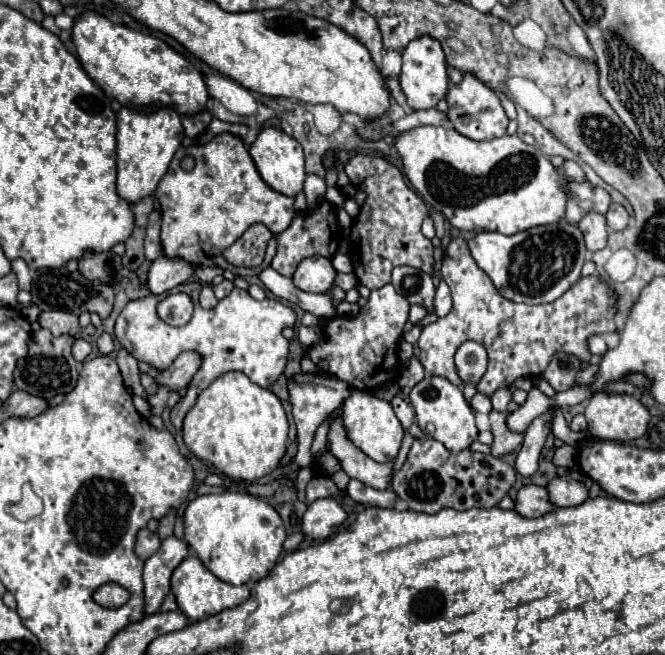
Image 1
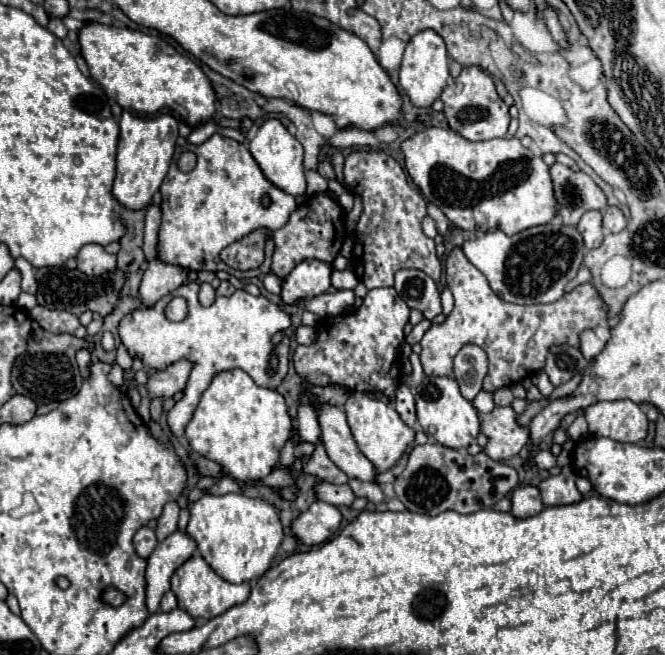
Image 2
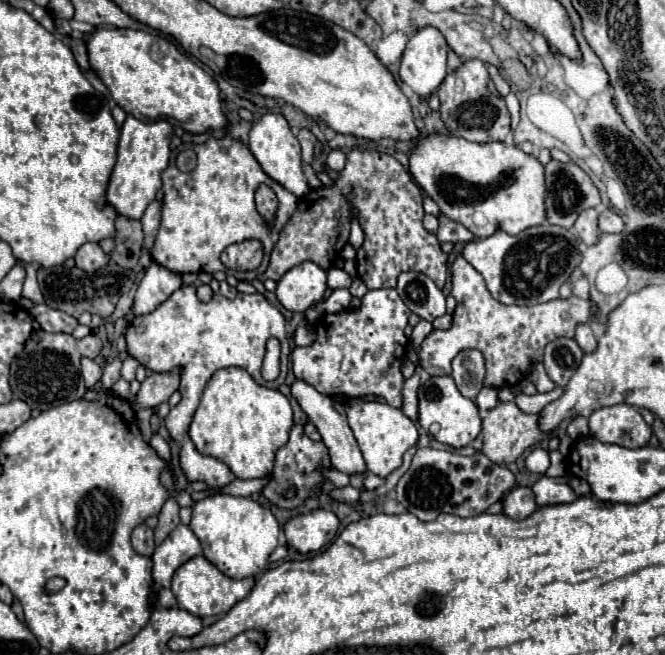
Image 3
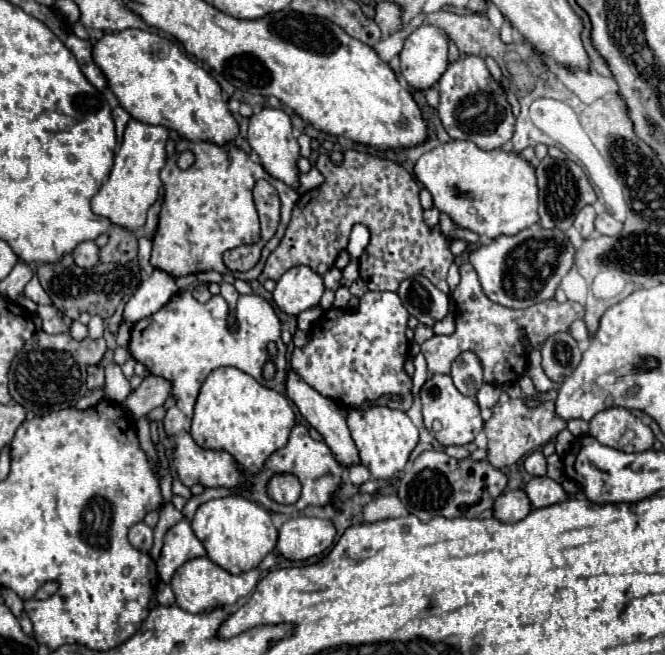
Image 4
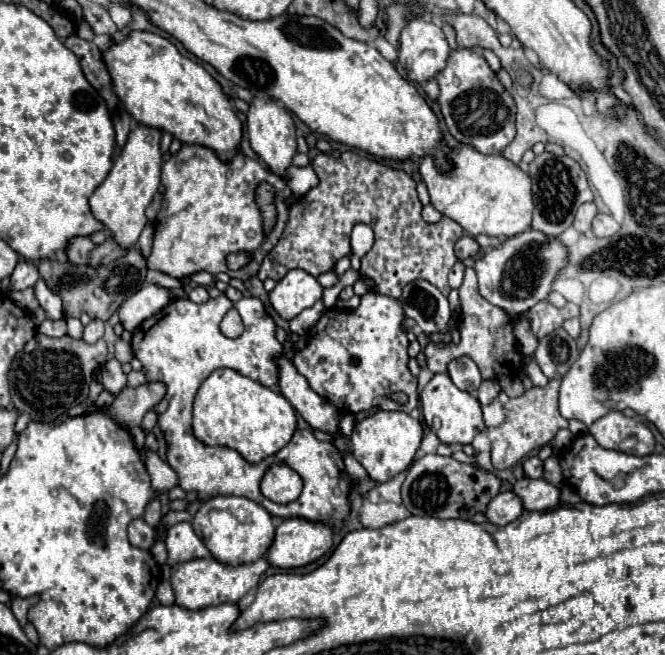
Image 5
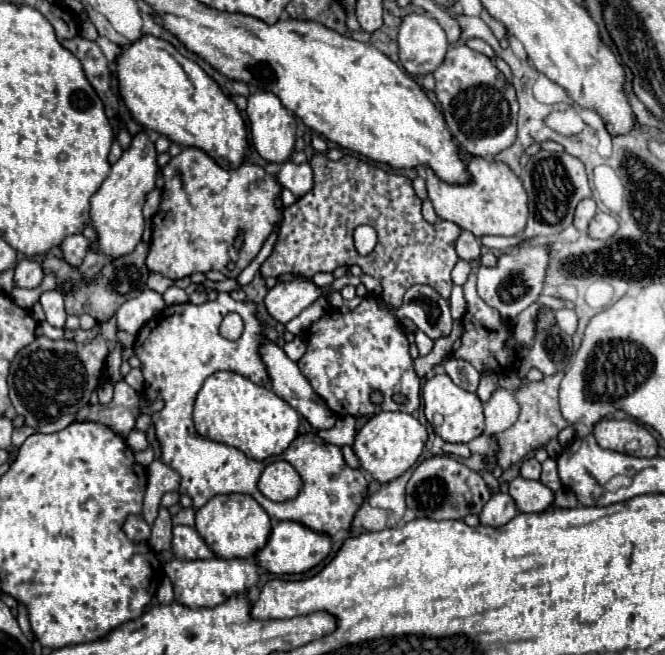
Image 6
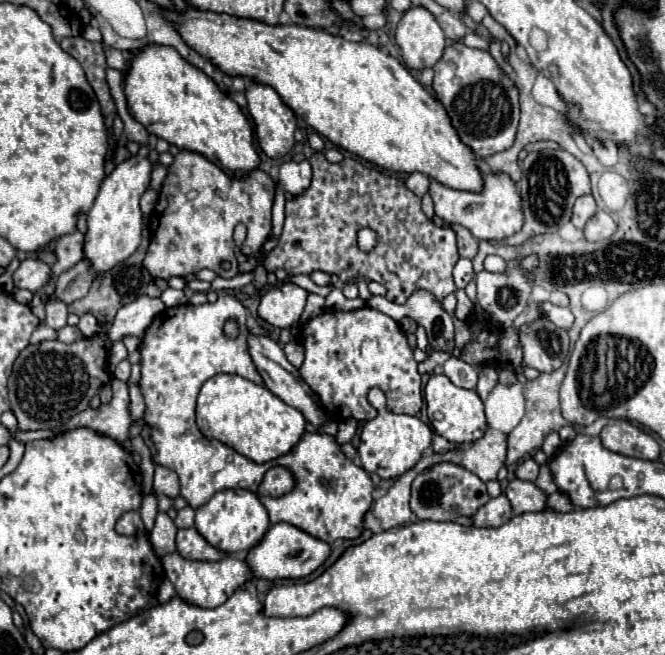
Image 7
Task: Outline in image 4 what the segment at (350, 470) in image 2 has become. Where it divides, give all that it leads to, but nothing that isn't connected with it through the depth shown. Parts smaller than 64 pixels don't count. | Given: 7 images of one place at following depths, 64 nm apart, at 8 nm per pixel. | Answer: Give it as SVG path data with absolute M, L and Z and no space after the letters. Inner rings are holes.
M288 372L288 380L286 380L286 392L288 398L298 406L300 414L310 422L312 428L316 428L324 442L328 444L328 448L332 448L332 454L336 456L336 462L344 468L352 466L352 464L360 464L360 456L358 456L358 448L350 436L350 430L346 426L346 408L342 404L338 404L332 398L326 398L322 394L318 394L310 384L306 384L296 372Z

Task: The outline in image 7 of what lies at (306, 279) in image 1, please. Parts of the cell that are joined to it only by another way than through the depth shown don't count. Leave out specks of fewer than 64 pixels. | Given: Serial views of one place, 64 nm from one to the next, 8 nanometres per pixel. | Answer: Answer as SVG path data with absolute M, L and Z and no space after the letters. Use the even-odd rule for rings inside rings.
M282 284L262 296L258 312L266 322L278 328L290 328L296 320L300 320L308 294L308 290L296 284Z

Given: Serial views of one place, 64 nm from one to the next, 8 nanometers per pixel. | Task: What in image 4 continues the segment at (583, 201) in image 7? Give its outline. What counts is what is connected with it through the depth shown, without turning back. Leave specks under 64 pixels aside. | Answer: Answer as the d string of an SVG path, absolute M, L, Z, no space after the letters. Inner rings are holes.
M584 206L574 222L574 228L582 234L582 238L590 238L594 232L594 218L596 218L596 208L594 206Z

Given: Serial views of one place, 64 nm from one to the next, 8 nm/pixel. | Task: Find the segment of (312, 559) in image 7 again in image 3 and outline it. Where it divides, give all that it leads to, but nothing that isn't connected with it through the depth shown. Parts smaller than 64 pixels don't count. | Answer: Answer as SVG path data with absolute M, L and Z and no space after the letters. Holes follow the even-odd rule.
M316 508L308 514L298 514L286 522L284 534L288 538L288 546L294 546L298 552L318 552L328 546L338 532L340 520L332 510Z

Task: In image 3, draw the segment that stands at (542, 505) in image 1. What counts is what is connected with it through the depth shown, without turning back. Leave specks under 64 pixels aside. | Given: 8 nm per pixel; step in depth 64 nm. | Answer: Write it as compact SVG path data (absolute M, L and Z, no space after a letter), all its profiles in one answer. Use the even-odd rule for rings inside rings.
M514 488L504 496L504 514L512 520L524 520L538 510L532 488Z

